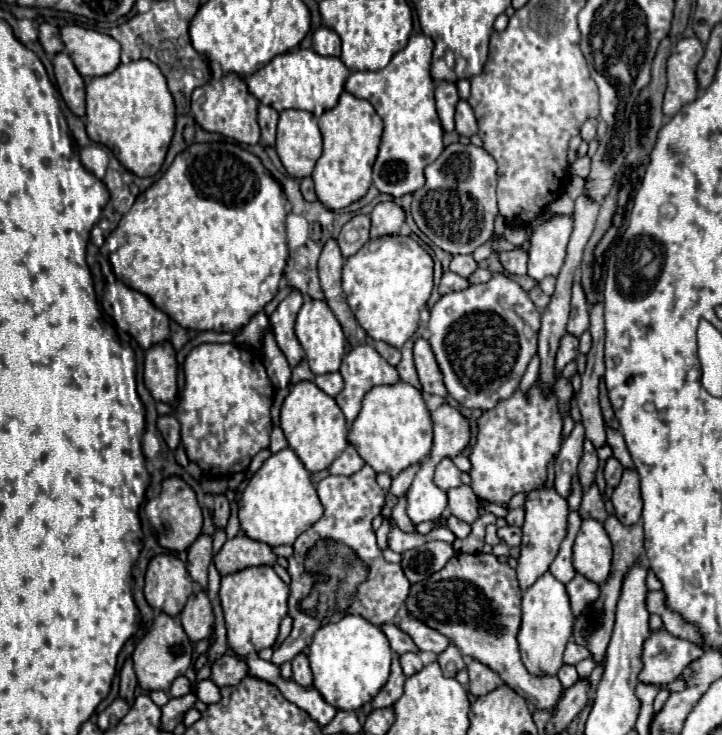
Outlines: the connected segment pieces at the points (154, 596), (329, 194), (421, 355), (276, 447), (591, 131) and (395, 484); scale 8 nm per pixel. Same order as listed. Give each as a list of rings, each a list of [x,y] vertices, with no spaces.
[[[158,554],[146,570],[146,602],[168,616],[178,616],[194,590],[186,564],[172,554]]]
[[[342,92],[336,108],[324,112],[318,126],[324,138],[324,152],[312,172],[314,190],[328,210],[342,210],[360,200],[372,184],[372,164],[380,146],[382,118],[366,100],[360,100],[350,92]]]
[[[418,338],[414,342],[414,364],[416,364],[416,370],[418,370],[422,392],[446,398],[448,392],[446,392],[444,382],[442,382],[442,372],[438,368],[438,362],[432,354],[428,340],[424,340],[424,338]]]
[[[274,428],[274,430],[272,430],[272,438],[270,438],[270,446],[268,446],[268,450],[270,450],[272,454],[276,454],[276,452],[284,450],[286,446],[288,446],[288,444],[286,444],[286,438],[284,438],[282,430],[280,430],[280,428]]]
[[[588,118],[582,126],[580,126],[580,136],[584,142],[590,142],[596,138],[596,128],[598,128],[598,118]]]
[[[412,466],[412,468],[404,470],[400,476],[396,476],[396,478],[392,480],[392,484],[390,484],[390,490],[388,490],[388,492],[392,492],[394,496],[400,496],[400,494],[404,494],[404,492],[410,488],[410,484],[412,484],[412,480],[414,480],[414,474],[418,472],[418,468],[420,468],[420,466]]]

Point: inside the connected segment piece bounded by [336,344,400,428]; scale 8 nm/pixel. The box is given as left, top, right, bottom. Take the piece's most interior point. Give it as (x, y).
(363, 369)

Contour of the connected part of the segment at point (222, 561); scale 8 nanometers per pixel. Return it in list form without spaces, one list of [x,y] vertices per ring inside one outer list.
[[[236,536],[232,540],[226,540],[222,550],[214,558],[214,564],[222,576],[228,576],[250,566],[274,566],[276,558],[278,556],[268,544],[248,540],[246,536]]]

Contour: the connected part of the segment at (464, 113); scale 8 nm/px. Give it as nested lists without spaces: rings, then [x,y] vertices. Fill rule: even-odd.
[[[460,100],[458,106],[456,106],[456,132],[460,136],[468,136],[468,138],[472,138],[474,134],[478,134],[474,112],[472,112],[470,104],[464,102],[464,100]]]

